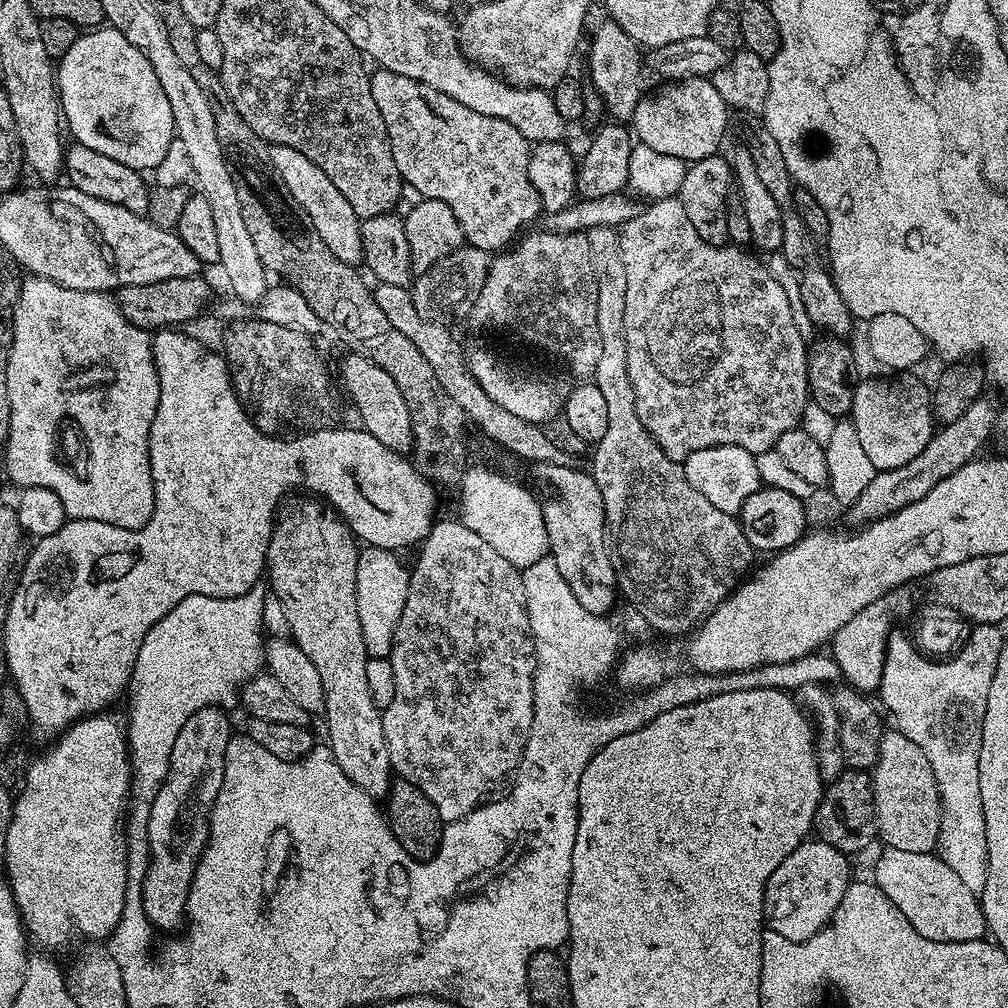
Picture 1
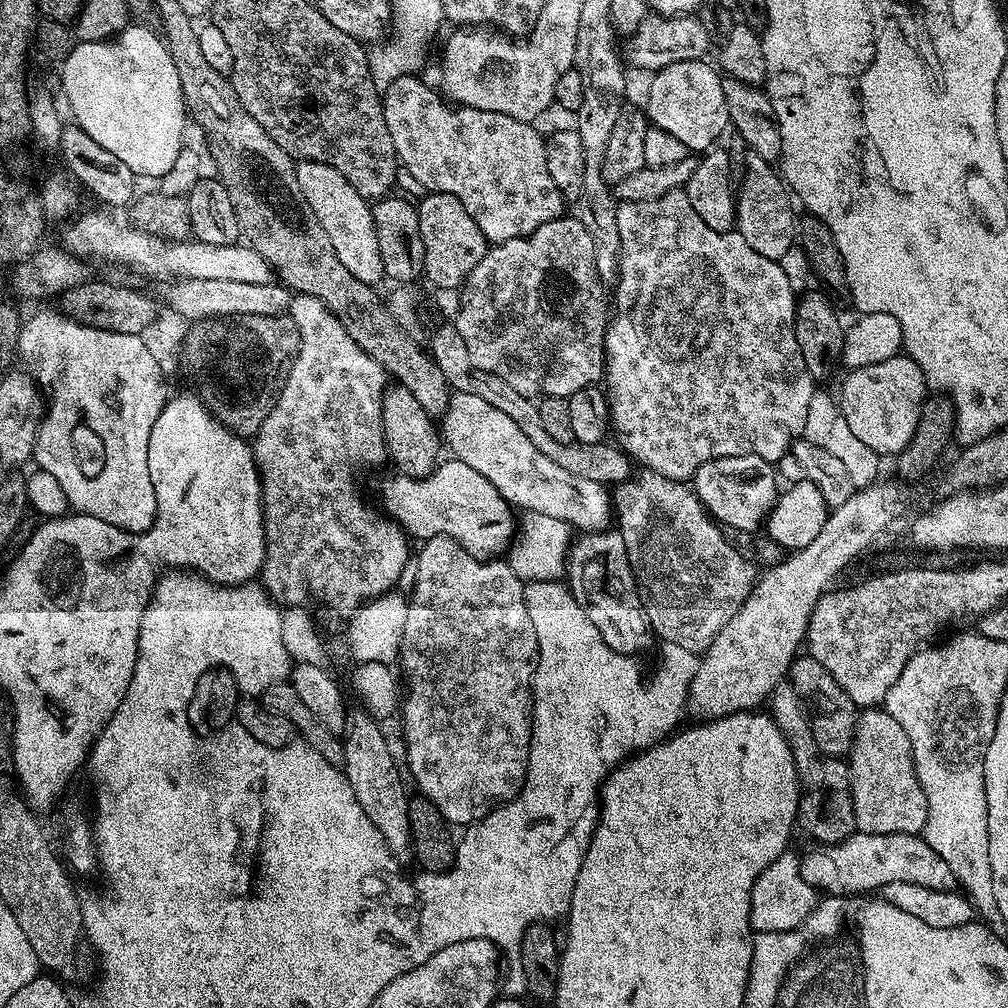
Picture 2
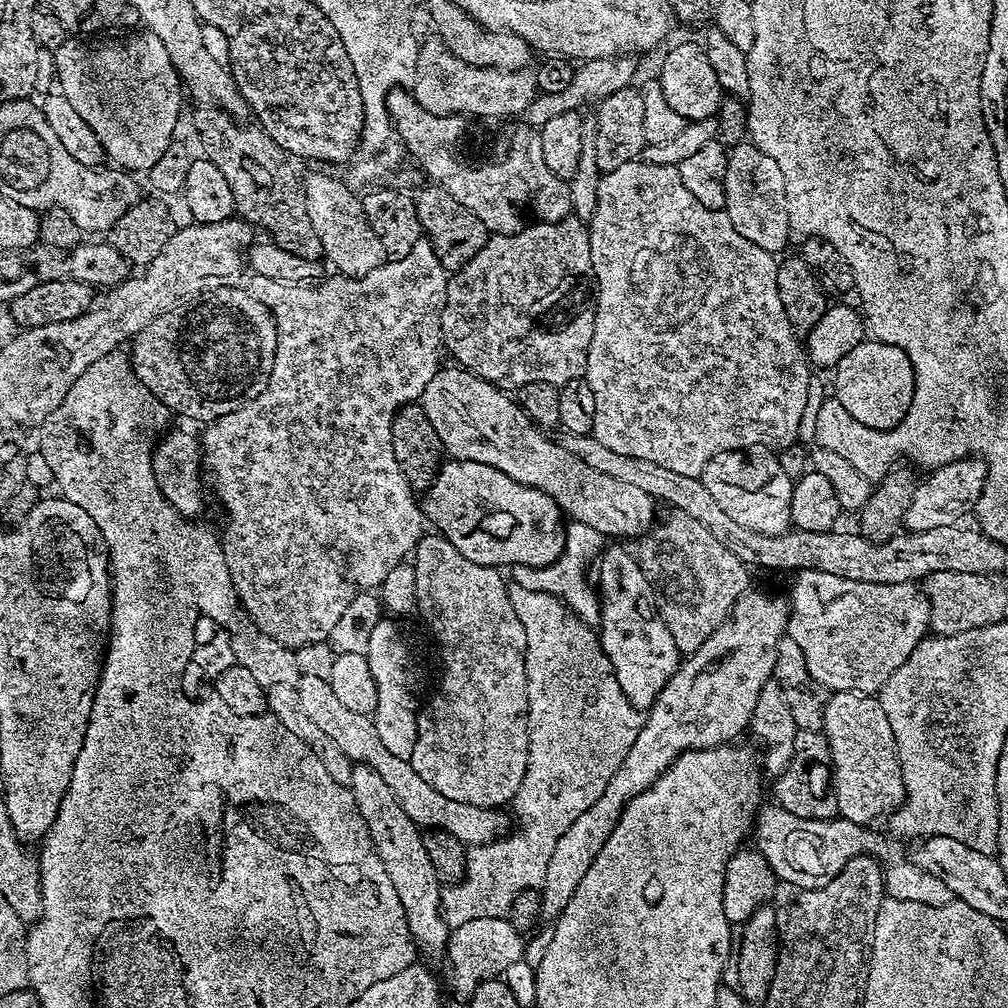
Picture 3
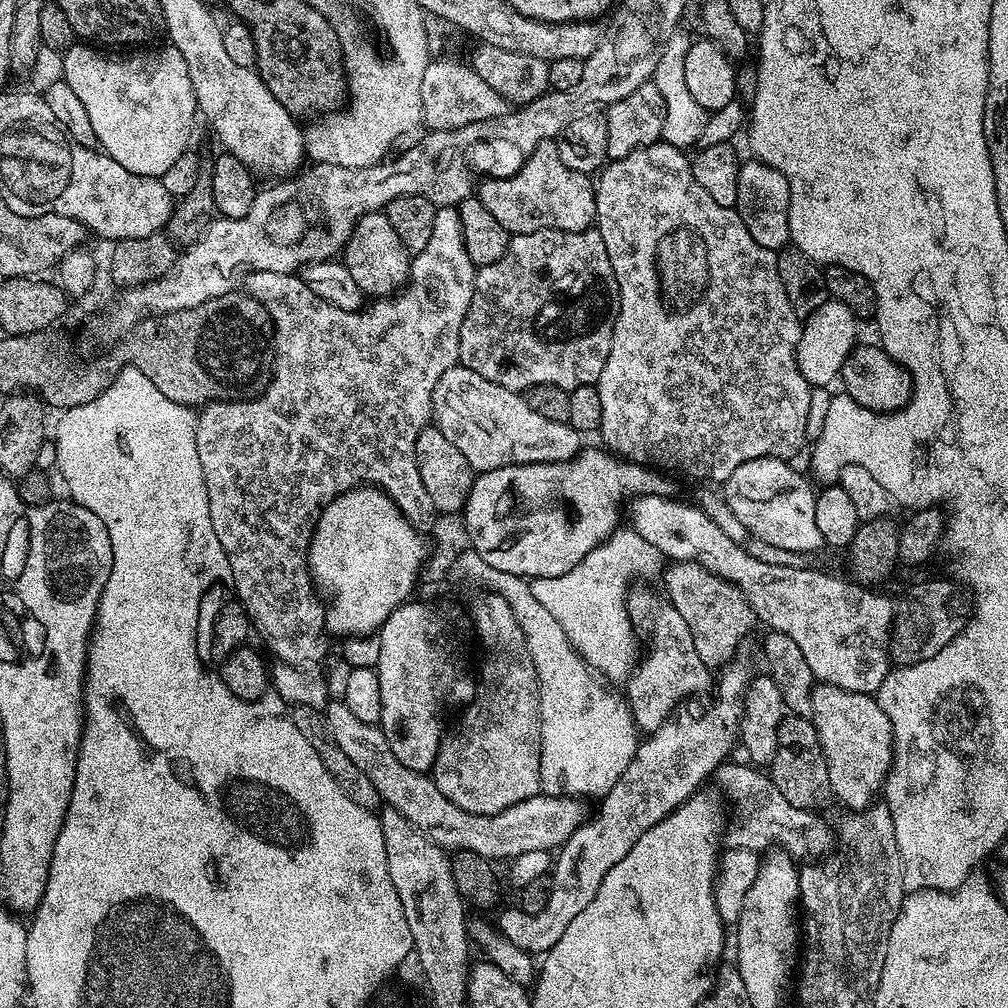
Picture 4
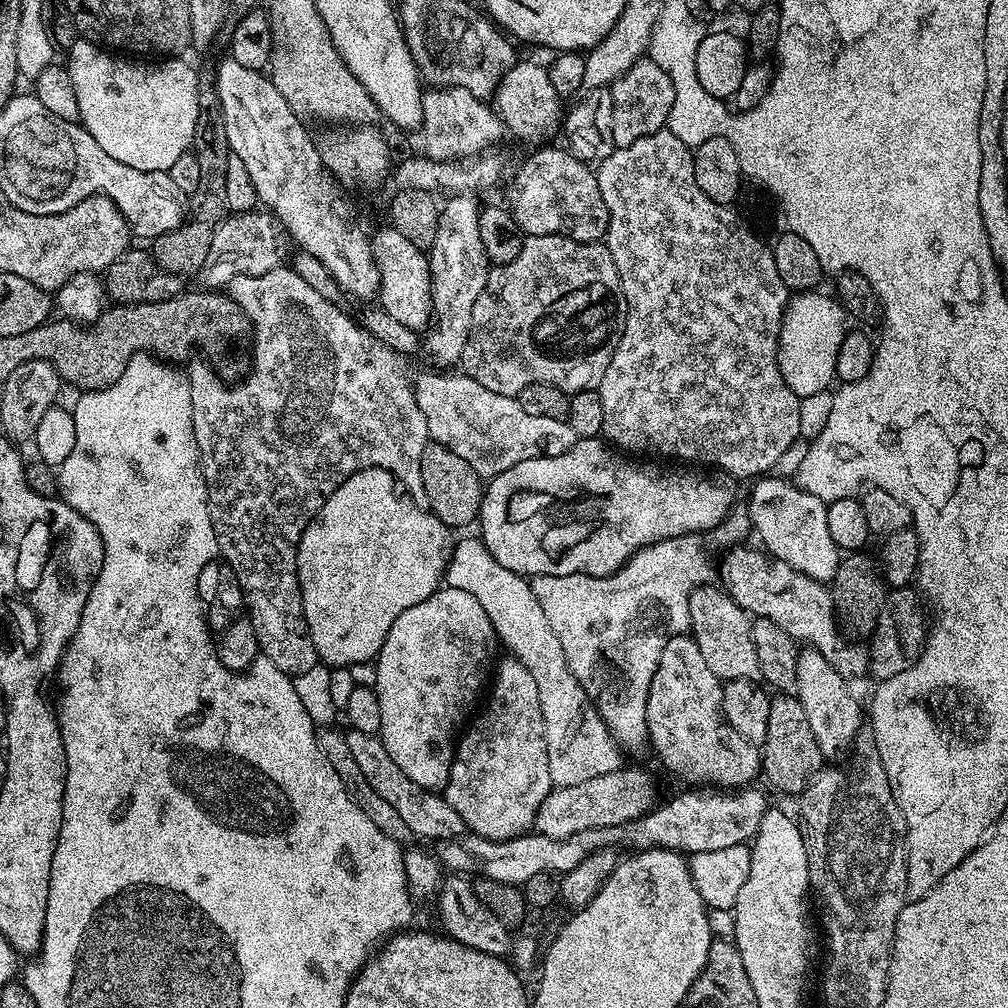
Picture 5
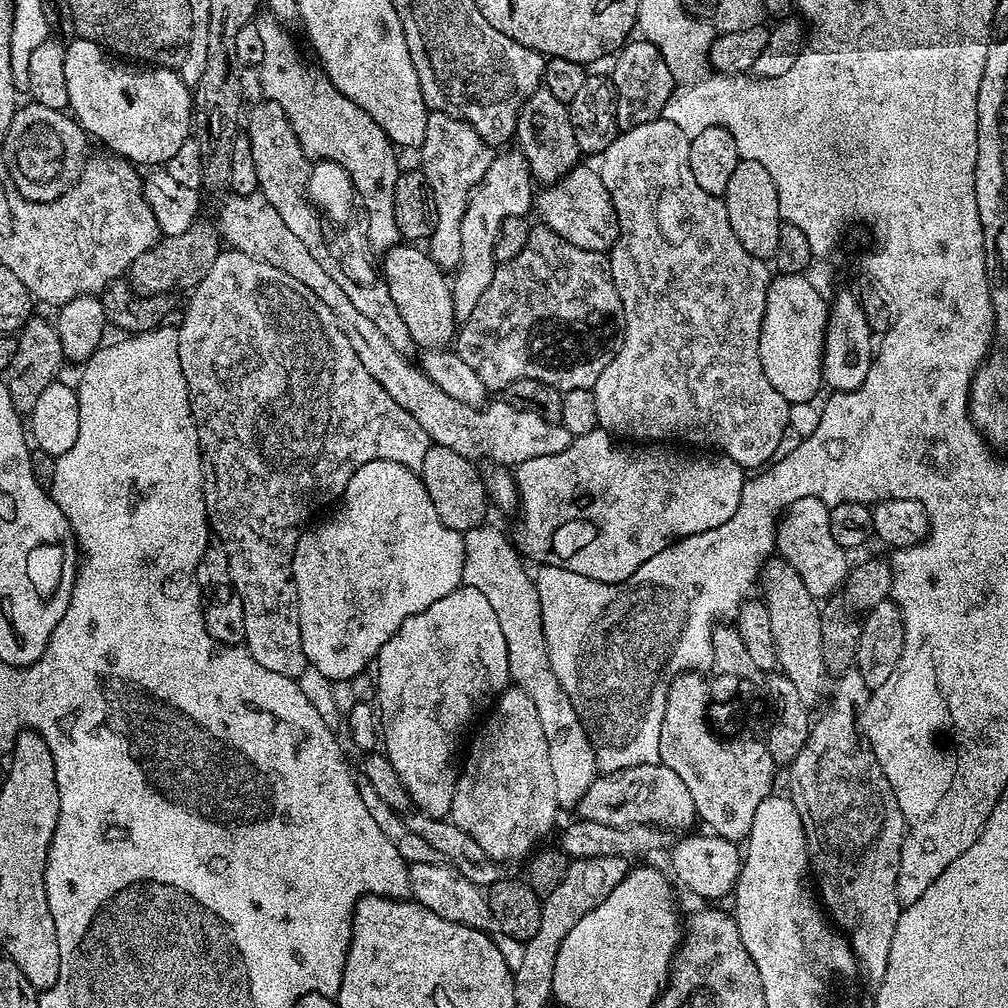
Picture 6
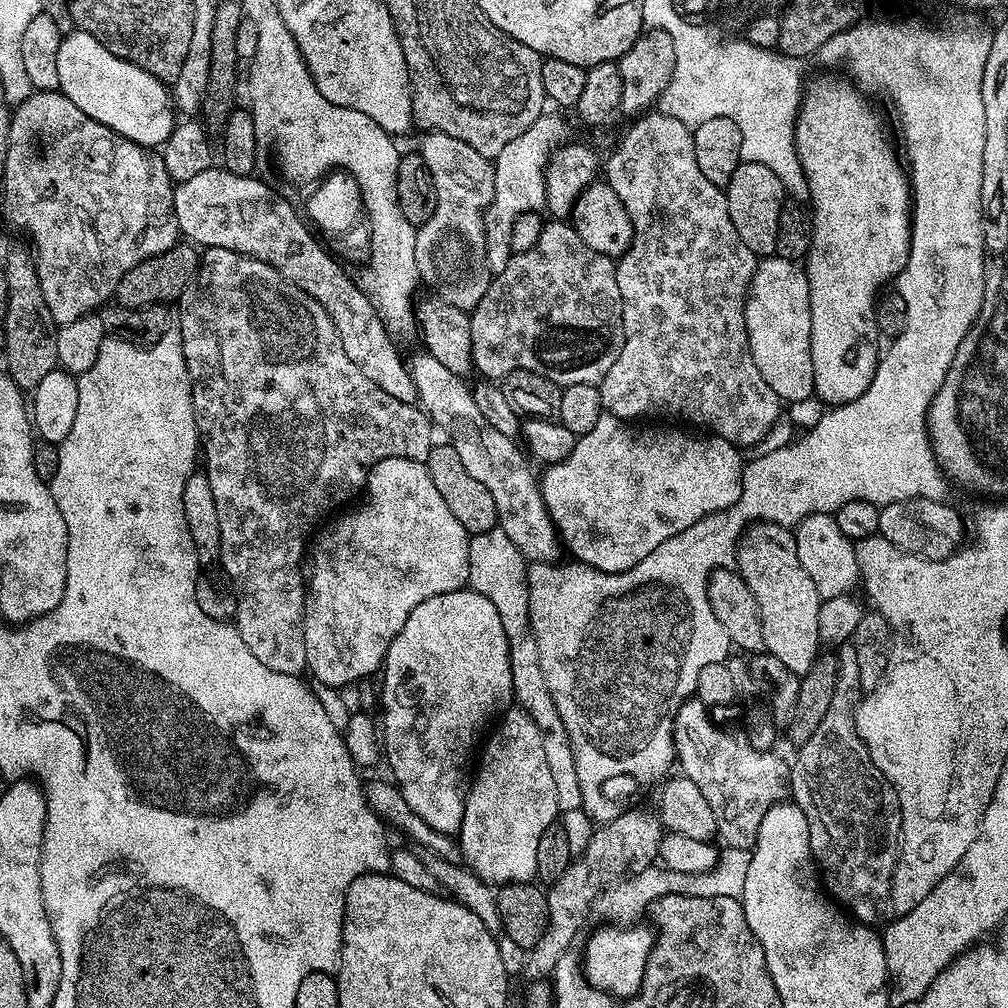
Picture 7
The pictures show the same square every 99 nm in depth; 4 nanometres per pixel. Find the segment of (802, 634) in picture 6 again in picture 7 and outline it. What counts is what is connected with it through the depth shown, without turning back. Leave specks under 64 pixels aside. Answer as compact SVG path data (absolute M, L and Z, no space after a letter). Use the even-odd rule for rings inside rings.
M753 523L745 528L738 541L736 564L762 614L764 652L778 658L778 662L795 676L804 676L822 651L818 634L818 610L822 598L810 574L806 574L802 562L798 562L795 535L783 524Z

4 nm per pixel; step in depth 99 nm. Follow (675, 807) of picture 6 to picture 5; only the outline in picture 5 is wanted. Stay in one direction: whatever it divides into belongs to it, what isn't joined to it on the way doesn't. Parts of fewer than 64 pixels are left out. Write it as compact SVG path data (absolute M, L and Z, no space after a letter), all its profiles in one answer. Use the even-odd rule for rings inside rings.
M622 766L610 774L598 774L598 778L589 778L577 785L553 787L552 793L538 806L535 831L546 838L570 838L570 834L578 834L578 830L591 828L613 828L625 824L651 812L657 803L656 784L648 772L640 768Z

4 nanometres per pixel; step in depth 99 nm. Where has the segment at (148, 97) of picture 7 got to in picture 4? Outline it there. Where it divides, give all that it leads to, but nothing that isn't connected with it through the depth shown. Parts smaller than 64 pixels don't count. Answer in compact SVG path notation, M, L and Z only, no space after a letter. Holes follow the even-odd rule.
M77 42L63 53L64 57L64 81L70 86L70 90L74 90L74 94L78 94L82 106L86 106L86 114L90 114L90 126L94 126L94 134L96 135L96 143L102 149L105 156L114 158L114 162L118 162L118 166L126 166L126 170L130 170L139 176L155 176L163 178L166 170L170 170L170 165L182 155L189 147L188 139L192 136L192 119L197 119L198 109L196 107L196 95L192 89L192 83L188 77L186 70L186 58L182 58L182 54L177 48L165 46L161 52L144 52L148 50L136 50L133 56L107 56L107 51L101 50L96 46L89 46L84 42Z

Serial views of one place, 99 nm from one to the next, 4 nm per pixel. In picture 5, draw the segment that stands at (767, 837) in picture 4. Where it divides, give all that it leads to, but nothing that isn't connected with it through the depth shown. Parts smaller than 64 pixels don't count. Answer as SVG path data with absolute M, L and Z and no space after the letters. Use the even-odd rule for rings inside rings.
M700 786L697 787L695 790L688 790L692 792L680 792L677 794L677 796L670 797L669 800L665 802L665 804L663 804L663 802L657 803L655 807L653 807L651 812L645 812L644 815L639 816L638 818L634 818L633 820L628 820L625 822L625 824L619 824L618 826L614 826L613 828L591 828L590 830L578 830L578 834L570 834L570 838L566 838L565 840L563 840L562 838L546 838L537 831L533 831L532 833L522 836L515 836L513 840L487 840L486 838L482 838L481 836L477 836L475 834L465 834L455 840L435 841L434 852L435 855L438 857L441 865L443 865L443 867L447 869L449 873L470 874L468 872L477 872L475 874L477 877L486 880L502 882L503 884L514 884L517 886L523 886L524 883L527 882L527 880L529 880L530 878L534 878L534 874L546 874L547 872L553 874L563 874L565 872L569 872L570 870L574 870L574 866L578 866L578 862L582 862L590 855L591 852L597 852L599 848L603 848L605 846L621 846L620 844L625 844L626 847L632 848L628 850L635 850L636 852L645 852L646 850L650 850L651 848L665 848L666 850L670 850L671 852L678 852L681 854L691 854L694 852L701 852L702 850L726 850L726 846L748 844L756 838L756 831L758 830L758 826L762 822L762 818L764 817L764 815L766 815L770 807L770 801L768 801L767 798L764 797L763 790L756 787L757 786L745 786L743 788L738 788L735 790L721 790L715 786Z

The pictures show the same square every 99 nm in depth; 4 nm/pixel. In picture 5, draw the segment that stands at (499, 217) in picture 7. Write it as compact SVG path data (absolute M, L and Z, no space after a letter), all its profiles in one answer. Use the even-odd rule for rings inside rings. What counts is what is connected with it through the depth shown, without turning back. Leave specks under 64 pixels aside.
M452 194L443 201L436 227L436 237L427 253L428 269L432 275L432 320L437 324L426 336L429 348L442 363L459 361L470 334L470 318L474 314L474 302L486 286L489 262L484 253L482 236L478 234L478 218L481 205L472 194Z

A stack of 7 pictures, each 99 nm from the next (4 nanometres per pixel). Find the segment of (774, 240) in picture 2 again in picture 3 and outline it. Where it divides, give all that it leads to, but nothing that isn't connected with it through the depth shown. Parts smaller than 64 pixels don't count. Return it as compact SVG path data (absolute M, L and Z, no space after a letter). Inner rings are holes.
M751 142L733 147L728 157L725 190L726 216L731 220L734 230L738 230L738 234L742 234L746 242L754 242L754 246L760 246L762 250L780 254L787 246L788 239L793 239L794 233L790 222L790 206L786 198L786 178L778 162L774 162L770 154L766 154Z

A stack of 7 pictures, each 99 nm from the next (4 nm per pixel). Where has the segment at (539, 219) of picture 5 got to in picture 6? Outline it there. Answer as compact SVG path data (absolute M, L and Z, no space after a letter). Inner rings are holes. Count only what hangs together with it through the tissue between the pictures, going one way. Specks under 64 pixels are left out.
M574 167L562 180L541 187L534 196L534 212L535 215L540 215L539 223L543 227L554 230L554 234L574 242L574 246L608 254L611 253L620 233L618 214L614 210L614 202L606 186L602 186L599 171L595 167L584 167Z

